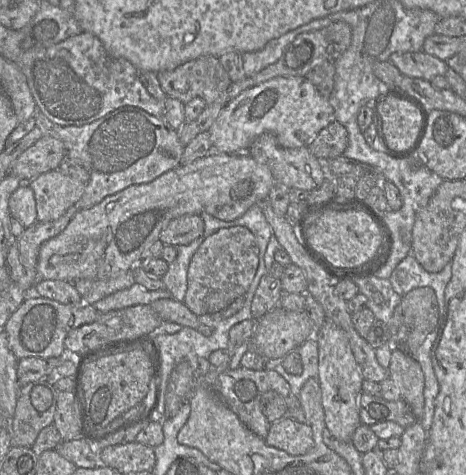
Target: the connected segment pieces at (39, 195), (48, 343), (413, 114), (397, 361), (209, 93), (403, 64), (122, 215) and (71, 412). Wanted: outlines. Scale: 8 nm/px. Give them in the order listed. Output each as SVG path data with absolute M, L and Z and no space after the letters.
M58 169L39 175L27 183L33 190L37 222L55 221L83 195L85 184Z
M34 293L28 294L18 309L10 316L4 329L9 347L18 358L59 358L65 351L64 341L70 330L96 321L101 312L93 305L67 305L44 298Z
M387 97L380 102L378 136L382 143L396 154L411 152L421 135L423 115L408 101Z
M394 348L388 367L389 377L398 386L401 398L409 405L421 424L424 412L424 373L414 357L399 348Z
M201 56L185 62L173 70L156 73L159 84L167 97L178 99L183 104L198 97L211 104L224 95L230 88L232 81L215 56Z
M424 51L395 52L390 56L389 62L403 75L430 82L435 76L445 76L449 67L446 61Z
M209 153L205 157L199 158L192 163L187 165L180 164L178 167L169 170L156 178L155 180L144 183L131 185L115 194L105 197L100 203L95 206L78 211L67 227L55 237L44 242L38 252L38 262L37 262L37 272L39 279L48 279L48 280L62 280L67 282L74 282L79 279L100 279L110 276L113 272L126 271L134 269L135 266L142 260L142 254L157 240L159 240L161 232L167 227L169 222L175 218L178 218L182 215L200 215L201 213L210 214L218 219L223 221L234 221L242 217L247 210L253 206L258 205L261 201L268 199L268 195L271 189L277 184L275 178L269 171L269 169L259 164L247 153L239 154L223 154L223 153Z
M58 391L52 425L58 430L62 441L81 437L79 410L72 391Z

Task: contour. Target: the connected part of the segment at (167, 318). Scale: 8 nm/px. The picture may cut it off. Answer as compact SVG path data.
M160 299L152 302L150 306L163 322L173 322L183 327L194 328L206 336L213 332L211 327L200 323L198 315L183 302L175 299Z

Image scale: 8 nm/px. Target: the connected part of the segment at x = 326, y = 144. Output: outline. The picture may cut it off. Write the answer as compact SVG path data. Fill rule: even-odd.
M337 120L323 128L307 146L320 161L343 155L348 145L348 131Z

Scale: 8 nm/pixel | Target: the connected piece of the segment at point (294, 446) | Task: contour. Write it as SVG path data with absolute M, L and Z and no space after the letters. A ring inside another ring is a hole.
M283 417L271 423L265 442L268 446L292 456L305 455L314 447L313 432L309 424L290 417Z

